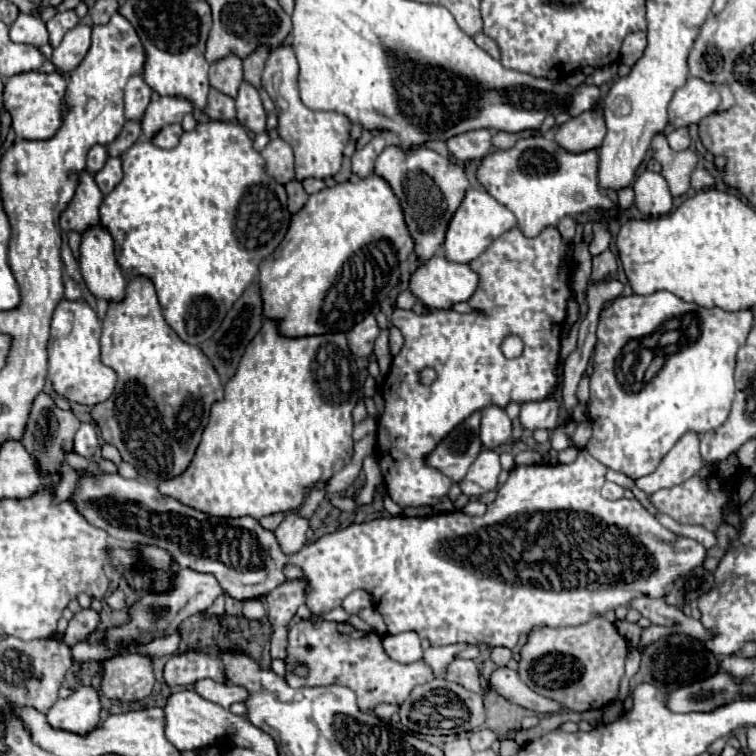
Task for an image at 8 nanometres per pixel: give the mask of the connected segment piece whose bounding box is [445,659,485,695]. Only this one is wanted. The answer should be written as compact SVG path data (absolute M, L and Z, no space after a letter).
M453 659L447 669L445 669L445 679L449 681L455 681L459 685L463 685L465 689L469 691L477 691L477 693L485 693L481 689L481 683L479 683L479 671L477 671L477 665L475 661L471 659Z

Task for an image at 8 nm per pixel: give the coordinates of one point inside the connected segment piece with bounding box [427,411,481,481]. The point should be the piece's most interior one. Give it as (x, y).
(454, 454)

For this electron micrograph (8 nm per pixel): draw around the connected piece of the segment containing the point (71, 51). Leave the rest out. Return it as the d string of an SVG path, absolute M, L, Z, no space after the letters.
M79 23L65 33L59 47L53 49L51 59L61 71L71 73L89 51L89 45L91 45L91 27Z

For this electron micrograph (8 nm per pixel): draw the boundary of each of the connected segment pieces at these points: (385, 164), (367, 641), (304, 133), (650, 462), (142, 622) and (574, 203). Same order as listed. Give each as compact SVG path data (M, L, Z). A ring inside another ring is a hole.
M389 145L385 151L377 157L375 163L375 175L383 177L395 191L395 195L401 201L405 223L415 239L415 253L421 261L431 259L445 241L447 225L461 205L465 191L469 187L467 177L463 173L463 167L457 165L449 157L441 157L439 153L415 147L415 149L401 149L399 145Z
M301 619L289 627L289 647L287 647L287 683L291 687L319 687L319 685L345 685L357 695L357 705L361 711L373 711L379 703L401 705L415 685L427 683L435 677L433 669L423 661L397 663L385 649L383 639L375 633L365 633L355 629L351 623L335 621L309 621ZM303 663L309 667L309 677L293 675L293 667Z
M281 45L269 53L269 59L263 71L263 89L271 95L271 99L277 105L279 137L285 139L295 151L297 179L303 181L307 177L315 177L315 179L333 177L341 167L345 141L349 139L349 131L351 131L351 121L345 115L335 111L311 111L309 107L301 103L299 91L297 91L297 59L291 45ZM273 73L281 75L279 87L273 85Z
M657 291L647 297L617 297L605 305L597 327L593 375L589 377L589 419L593 437L585 449L613 471L639 479L657 469L657 463L661 463L685 431L705 433L725 423L735 395L735 355L739 345L745 345L755 323L753 319L751 309L737 313L727 313L719 307L707 309L681 301L669 291ZM679 315L689 319L689 327L685 327L685 347L667 355L661 369L649 381L643 379L643 375L625 375L619 369L623 347L631 339L659 331L665 321Z
M181 567L173 581L173 591L161 593L161 595L145 595L143 599L139 599L129 611L131 621L123 627L115 627L109 631L107 645L117 647L127 641L145 641L159 635L173 635L183 619L211 607L213 601L219 597L219 593L221 593L221 585L211 573L199 573L189 567Z
M537 135L519 139L507 151L485 155L477 169L477 181L517 217L517 227L525 237L535 237L545 227L557 225L565 215L575 217L593 207L615 206L597 187L597 163L597 151L569 155L569 151L559 147L553 139Z

